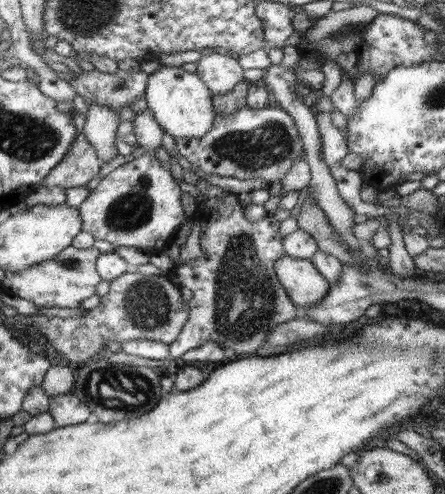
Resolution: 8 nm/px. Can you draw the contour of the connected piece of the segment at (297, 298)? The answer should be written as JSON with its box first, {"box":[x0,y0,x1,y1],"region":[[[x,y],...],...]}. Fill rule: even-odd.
{"box":[275,255,332,309],"region":[[[285,255],[275,264],[275,272],[291,300],[300,309],[320,303],[332,286],[309,259]]]}

